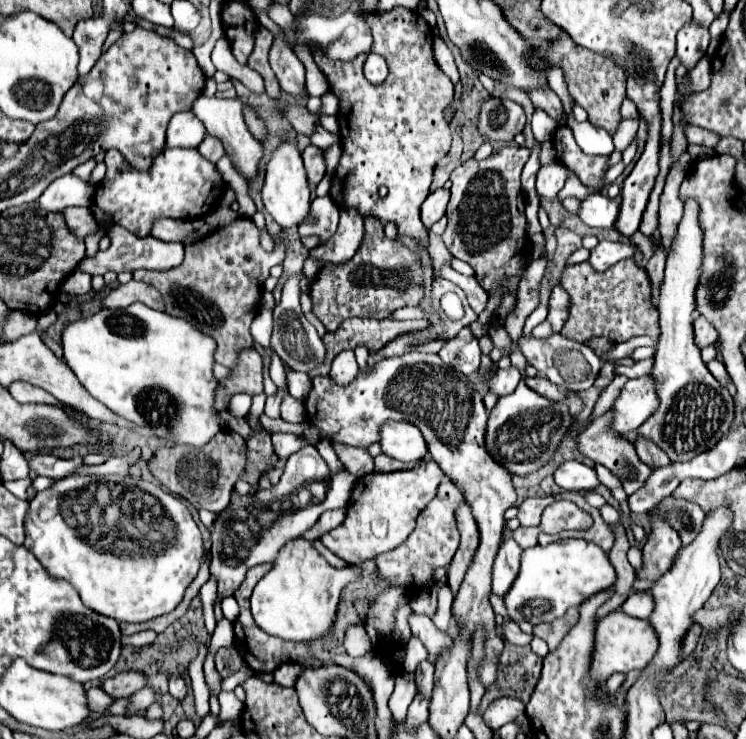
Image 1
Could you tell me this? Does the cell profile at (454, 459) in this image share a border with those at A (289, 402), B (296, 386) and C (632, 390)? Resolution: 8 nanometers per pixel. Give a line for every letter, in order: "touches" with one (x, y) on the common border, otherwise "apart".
A: touches (304, 409)
B: touches (309, 390)
C: apart

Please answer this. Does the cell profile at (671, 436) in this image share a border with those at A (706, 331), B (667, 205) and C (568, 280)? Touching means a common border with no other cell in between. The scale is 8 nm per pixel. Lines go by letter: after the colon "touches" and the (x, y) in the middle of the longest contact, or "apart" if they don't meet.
A: touches (694, 333)
B: touches (677, 222)
C: touches (658, 322)

